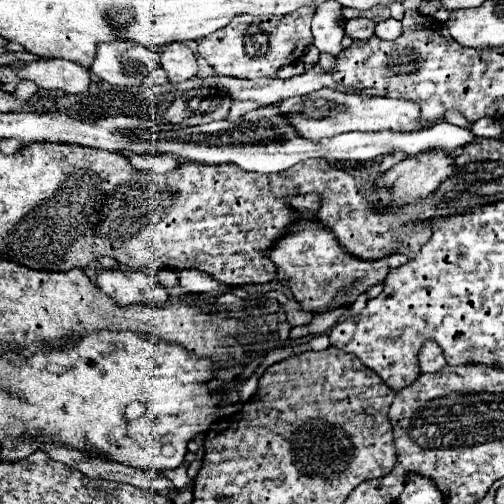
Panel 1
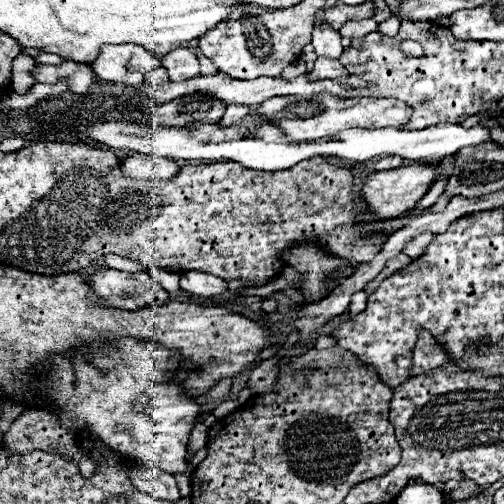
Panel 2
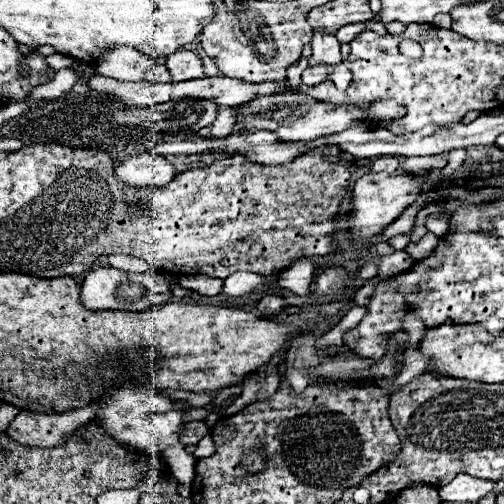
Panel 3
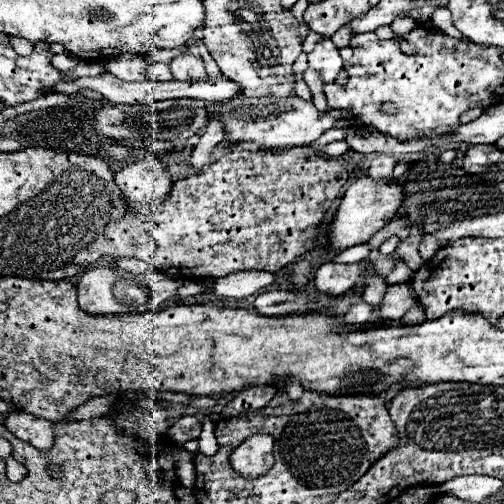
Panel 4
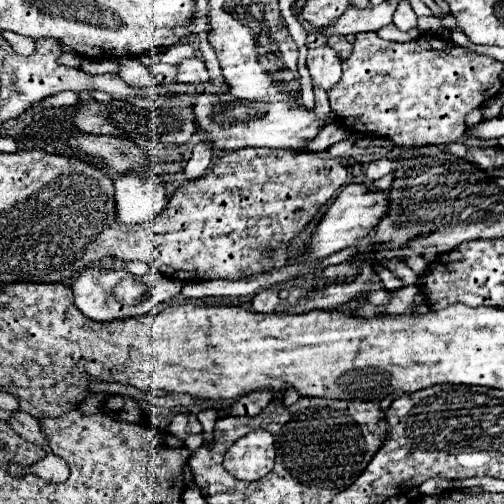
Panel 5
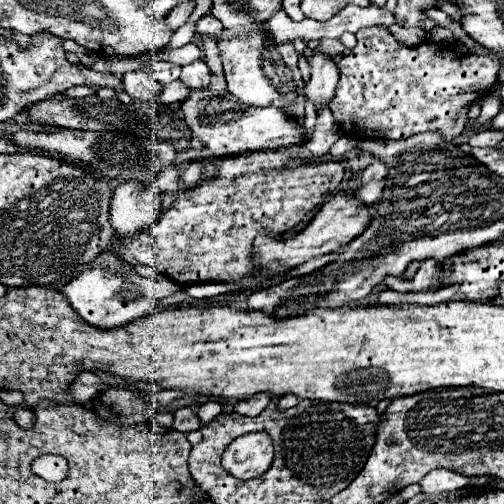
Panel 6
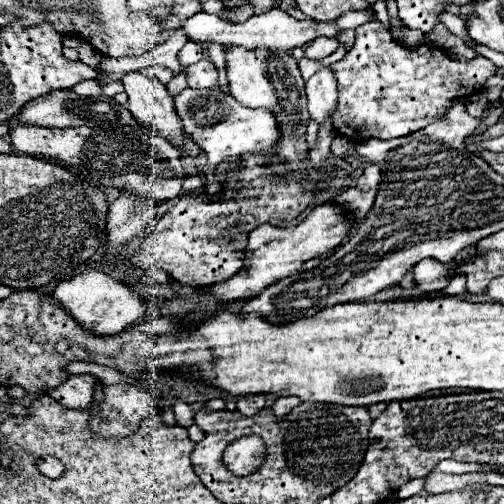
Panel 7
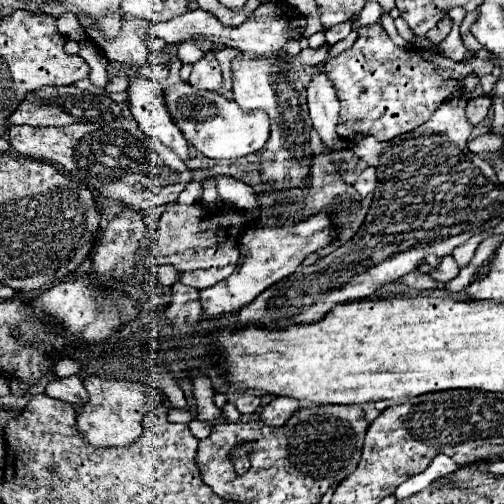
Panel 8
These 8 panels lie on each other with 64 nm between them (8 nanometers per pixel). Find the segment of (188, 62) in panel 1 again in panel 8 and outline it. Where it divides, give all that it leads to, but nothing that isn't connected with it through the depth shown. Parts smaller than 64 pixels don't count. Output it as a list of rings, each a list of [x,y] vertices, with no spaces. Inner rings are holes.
[[[202,58],[194,64],[194,70],[188,80],[198,90],[222,90],[222,70],[216,58]]]

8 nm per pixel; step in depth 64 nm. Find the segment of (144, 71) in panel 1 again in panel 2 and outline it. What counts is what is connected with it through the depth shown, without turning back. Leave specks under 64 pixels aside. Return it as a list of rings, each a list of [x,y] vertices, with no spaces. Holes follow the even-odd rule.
[[[104,44],[100,56],[92,64],[92,70],[100,80],[136,86],[144,82],[144,76],[160,64],[146,48],[136,44]]]

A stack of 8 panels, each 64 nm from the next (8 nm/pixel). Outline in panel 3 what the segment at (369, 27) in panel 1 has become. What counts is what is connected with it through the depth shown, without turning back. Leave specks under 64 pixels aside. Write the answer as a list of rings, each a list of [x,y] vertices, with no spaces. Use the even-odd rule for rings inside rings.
[[[348,24],[348,26],[342,26],[338,32],[336,32],[336,38],[344,42],[352,42],[360,32],[364,30],[364,24]]]

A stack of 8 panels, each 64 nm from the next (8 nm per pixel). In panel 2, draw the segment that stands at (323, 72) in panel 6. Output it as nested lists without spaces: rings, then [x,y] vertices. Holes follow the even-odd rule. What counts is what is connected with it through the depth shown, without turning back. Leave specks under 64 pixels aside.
[[[316,24],[312,32],[312,46],[318,58],[338,58],[342,54],[340,34],[338,30],[332,30],[328,24]]]

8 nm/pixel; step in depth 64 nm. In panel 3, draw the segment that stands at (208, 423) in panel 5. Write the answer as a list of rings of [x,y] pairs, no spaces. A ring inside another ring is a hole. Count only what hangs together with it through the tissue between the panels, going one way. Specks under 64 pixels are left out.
[[[208,428],[208,432],[206,432],[206,436],[198,442],[198,448],[196,448],[196,452],[194,452],[194,456],[196,458],[204,458],[204,456],[212,456],[216,452],[216,448],[214,448],[214,442],[212,442],[212,434],[210,434],[210,428]]]

